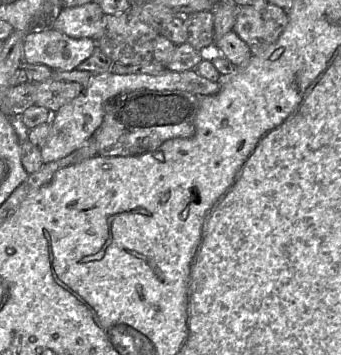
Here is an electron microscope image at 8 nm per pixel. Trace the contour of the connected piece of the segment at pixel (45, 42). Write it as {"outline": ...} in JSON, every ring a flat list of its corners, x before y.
{"outline":[[52,28,33,30,25,37,24,62,73,71,93,54,96,45,92,39,72,38]]}

